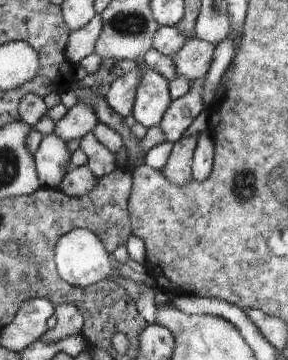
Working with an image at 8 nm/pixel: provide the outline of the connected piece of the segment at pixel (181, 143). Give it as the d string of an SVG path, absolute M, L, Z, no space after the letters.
M198 136L181 137L173 143L173 150L170 153L170 157L163 163L158 164L160 173L170 183L174 183L178 187L192 183L193 157L197 141Z

